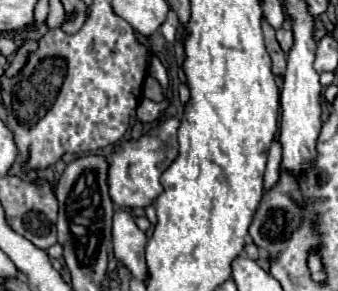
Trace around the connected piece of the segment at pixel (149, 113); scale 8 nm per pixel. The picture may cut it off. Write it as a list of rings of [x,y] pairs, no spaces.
[[[144,98],[144,100],[138,104],[138,108],[136,108],[136,118],[138,118],[142,124],[154,122],[168,106],[169,104],[166,100],[156,103]]]

